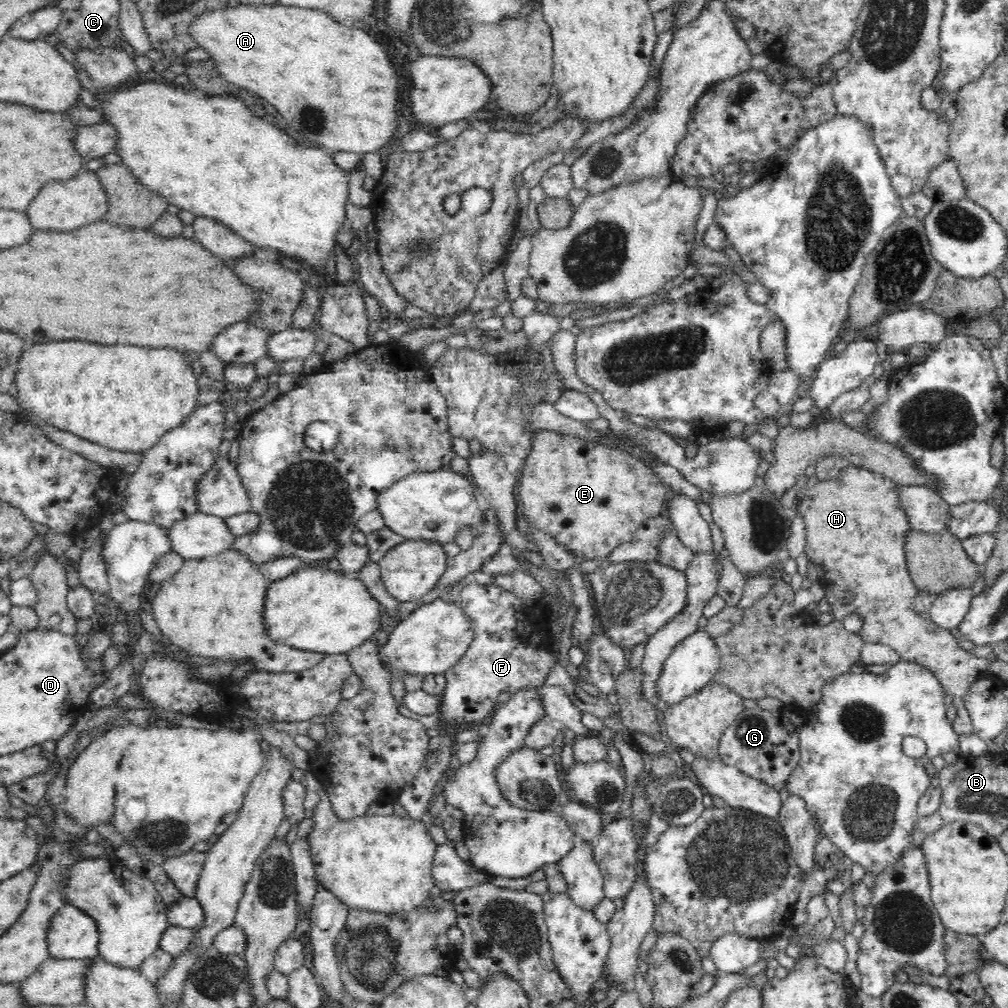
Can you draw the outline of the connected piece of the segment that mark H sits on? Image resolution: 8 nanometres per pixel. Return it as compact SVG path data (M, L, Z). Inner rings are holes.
M854 464L847 470L841 470L834 478L820 479L818 484L807 490L799 502L806 529L804 552L810 561L822 565L825 576L821 586L826 590L826 600L832 607L830 614L835 621L842 622L850 614L862 616L863 625L858 634L865 643L890 646L900 654L901 660L918 663L932 672L942 683L945 694L952 695L953 705L958 709L953 720L954 729L959 736L972 736L974 725L964 707L962 697L970 690L970 686L988 675L990 661L986 657L978 658L970 651L960 648L960 644L949 631L941 630L928 615L917 613L915 610L914 600L920 591L915 586L906 560L906 536L913 528L910 526L909 514L902 506L897 486L882 473ZM846 590L854 592L856 596L856 600L850 606L840 604Z

